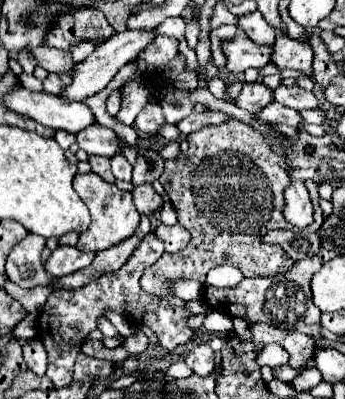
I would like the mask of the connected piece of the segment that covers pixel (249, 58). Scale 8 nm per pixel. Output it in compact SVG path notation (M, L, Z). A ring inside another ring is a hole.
M244 33L236 35L228 43L222 43L226 55L226 69L230 73L244 73L246 69L262 69L272 55L272 47L256 45Z

